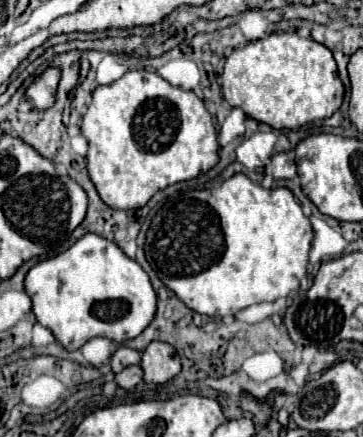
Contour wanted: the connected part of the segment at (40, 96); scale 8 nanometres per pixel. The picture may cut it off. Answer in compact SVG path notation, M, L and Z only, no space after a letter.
M49 66L39 78L35 78L27 88L25 88L25 98L33 106L47 106L51 108L55 104L57 96L57 86L61 80L61 70L57 66Z

